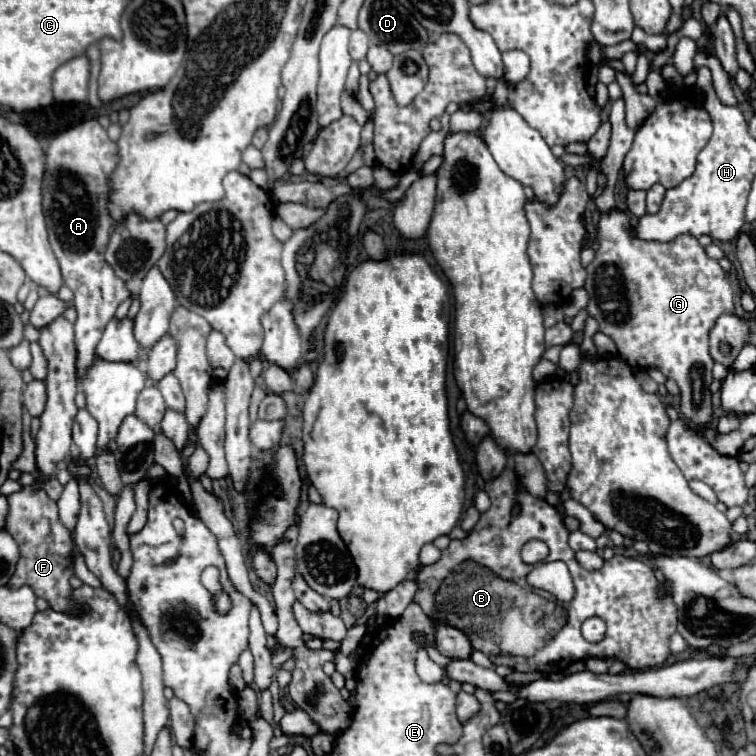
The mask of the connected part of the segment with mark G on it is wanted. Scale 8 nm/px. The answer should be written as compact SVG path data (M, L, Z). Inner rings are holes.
M613 210L601 216L599 250L587 266L585 290L589 292L587 312L599 322L599 330L615 340L619 356L629 366L657 368L667 378L673 378L681 388L681 414L693 428L711 424L711 392L713 358L709 354L709 332L721 314L735 314L733 288L717 260L705 254L705 248L691 234L681 234L671 242L639 240L629 228L629 216Z

